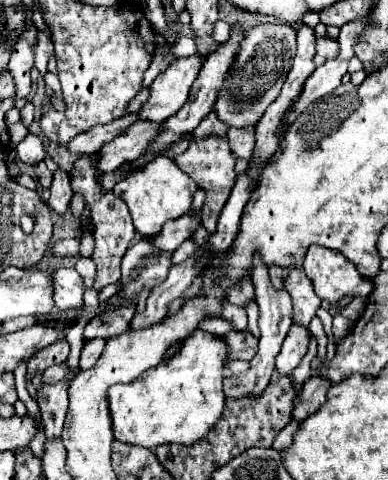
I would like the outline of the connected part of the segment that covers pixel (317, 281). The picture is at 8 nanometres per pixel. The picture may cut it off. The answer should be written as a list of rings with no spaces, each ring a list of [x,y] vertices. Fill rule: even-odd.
[[[320,245],[308,247],[304,271],[310,277],[314,291],[320,293],[320,299],[328,299],[330,303],[338,303],[346,295],[366,299],[372,291],[370,279],[362,277],[342,253]]]

